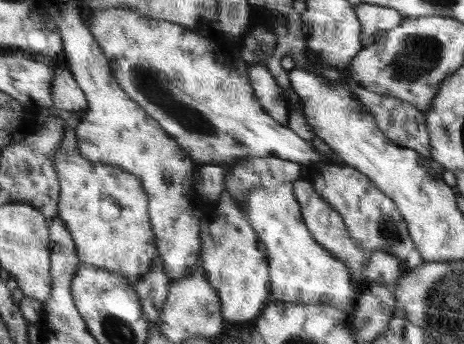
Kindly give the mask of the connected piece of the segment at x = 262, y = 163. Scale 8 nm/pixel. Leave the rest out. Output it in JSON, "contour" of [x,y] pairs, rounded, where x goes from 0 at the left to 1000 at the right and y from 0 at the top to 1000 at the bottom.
{"contour":[[[519,456],[494,477],[485,544],[532,622],[541,663],[573,712],[580,741],[586,875],[705,881],[744,913],[767,904],[774,869],[756,831],[759,799],[737,759],[681,703],[653,642],[647,596],[634,570],[634,526],[647,520],[649,477],[601,456]]]}

